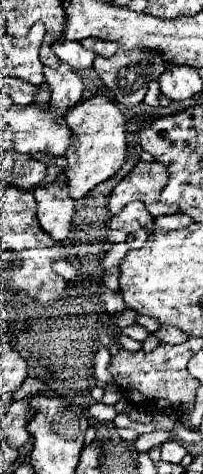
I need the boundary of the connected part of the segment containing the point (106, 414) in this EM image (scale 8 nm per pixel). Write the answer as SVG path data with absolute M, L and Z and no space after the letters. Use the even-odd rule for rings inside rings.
M95 402L89 408L89 414L95 420L113 420L117 416L117 410L115 410L115 406L109 406L109 404L103 404L103 402Z

